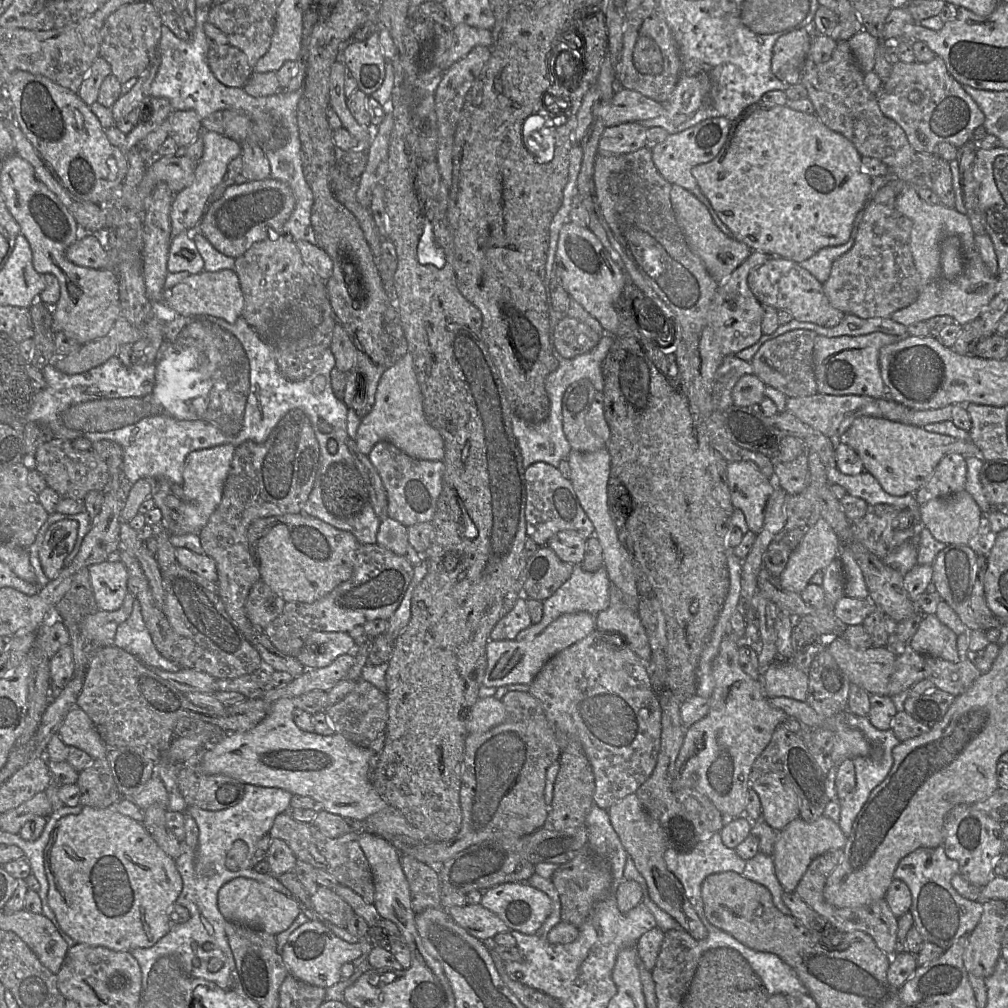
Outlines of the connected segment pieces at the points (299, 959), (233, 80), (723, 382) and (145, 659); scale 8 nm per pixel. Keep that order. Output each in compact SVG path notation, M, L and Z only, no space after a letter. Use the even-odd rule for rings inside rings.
M309 920L291 933L281 957L295 978L314 986L329 988L342 980L341 967L345 963L352 963L364 952L369 954L372 947L368 937L351 944L337 937L325 923Z
M232 45L210 48L207 62L214 77L227 87L243 87L253 72L246 55Z
M725 355L716 371L716 410L723 411L735 405L731 392L736 381L745 374L753 374L751 362L747 362L735 355Z
M137 599L133 602L130 617L117 628L113 646L122 648L149 668L174 673L182 669L176 662L168 660L157 650L146 627Z

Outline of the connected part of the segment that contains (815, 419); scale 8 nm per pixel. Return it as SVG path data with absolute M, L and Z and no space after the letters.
M816 393L805 397L788 397L786 409L794 414L805 424L820 431L825 436L838 441L844 438L844 434L852 422L861 416L883 418L907 425L923 427L927 424L950 421L954 408L965 405L948 405L939 409L917 410L898 403L891 398L873 398L860 395L828 395Z

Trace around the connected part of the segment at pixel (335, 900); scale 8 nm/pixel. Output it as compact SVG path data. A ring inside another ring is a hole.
M319 886L317 891L310 895L314 909L320 916L334 925L345 928L354 916L352 907L333 890Z

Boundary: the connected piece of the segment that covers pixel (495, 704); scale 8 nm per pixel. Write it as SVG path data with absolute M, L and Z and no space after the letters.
M495 697L480 698L471 708L467 730L469 734L485 732L506 719L503 702Z

